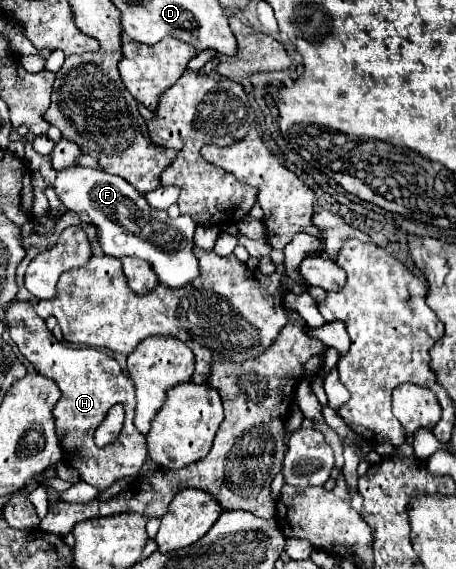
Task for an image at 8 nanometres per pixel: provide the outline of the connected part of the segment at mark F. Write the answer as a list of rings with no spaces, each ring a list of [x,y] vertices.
[[[65,167],[57,175],[55,191],[69,211],[79,213],[81,221],[97,227],[97,235],[105,255],[109,257],[139,257],[153,265],[159,283],[183,287],[199,275],[199,263],[193,255],[195,221],[189,215],[171,219],[165,211],[153,209],[141,193],[137,193],[123,177],[91,167]]]

